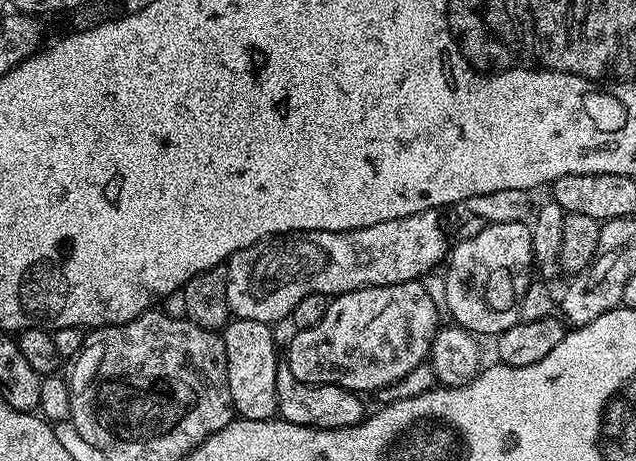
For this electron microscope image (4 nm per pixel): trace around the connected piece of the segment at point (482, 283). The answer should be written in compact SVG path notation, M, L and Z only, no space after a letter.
M526 223L486 224L481 231L450 250L444 279L453 321L483 337L498 334L520 320L519 303L533 280L532 228Z

